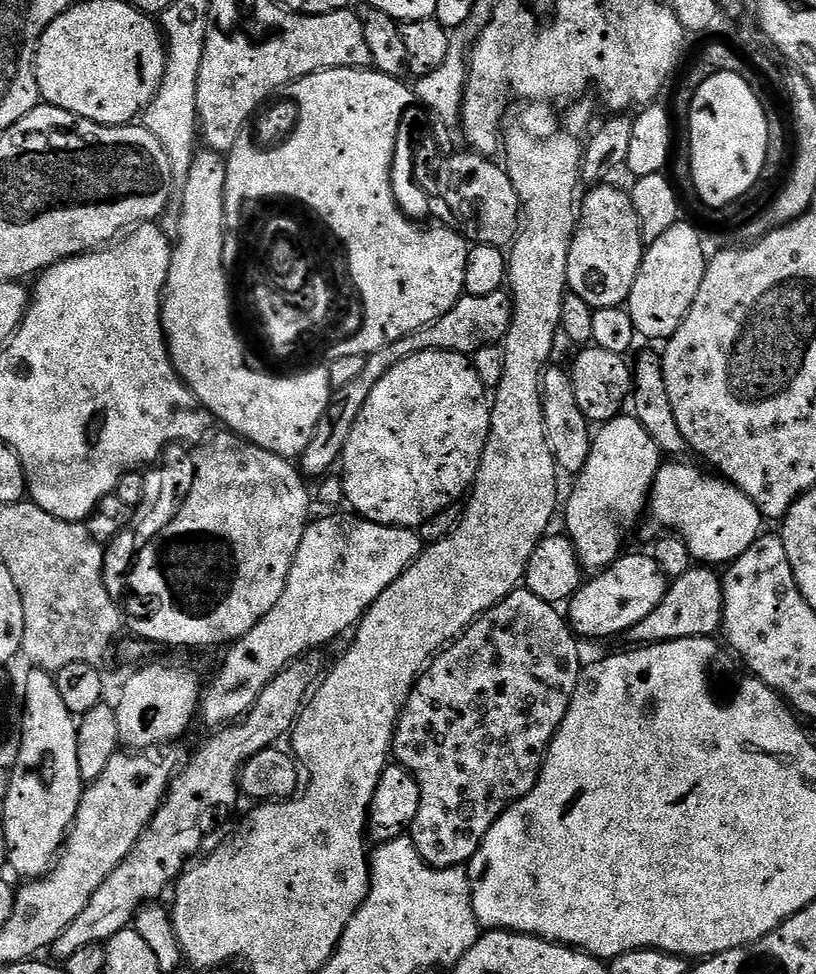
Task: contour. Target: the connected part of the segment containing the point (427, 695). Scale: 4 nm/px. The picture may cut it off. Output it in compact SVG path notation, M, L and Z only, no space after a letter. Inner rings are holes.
M521 586L511 592L500 604L478 617L464 633L453 640L444 651L432 658L431 664L420 673L412 693L408 695L406 706L396 724L396 733L392 739L392 756L395 763L401 764L418 782L420 791L420 805L418 814L410 826L410 835L414 846L421 858L431 864L433 868L455 868L467 865L473 854L479 850L480 844L486 838L490 826L512 804L517 804L540 781L540 769L544 766L544 753L547 752L550 742L556 736L556 731L562 726L562 718L566 718L566 710L570 706L570 698L574 698L574 690L578 686L578 678L582 671L580 664L580 648L578 637L572 631L565 613L557 605L538 598L538 594L528 591Z

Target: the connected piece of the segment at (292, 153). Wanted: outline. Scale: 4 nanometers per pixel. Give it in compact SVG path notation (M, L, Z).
M331 68L325 72L315 72L309 76L304 76L301 80L295 81L290 88L291 99L296 100L302 105L302 122L300 123L300 132L296 132L296 136L292 140L292 144L287 144L284 148L280 148L280 152L271 152L270 154L262 154L261 152L252 152L252 144L244 144L244 140L240 140L240 144L234 144L236 152L230 150L226 153L226 160L230 164L226 175L228 176L228 209L230 209L230 214L234 215L236 212L236 204L240 204L241 198L251 198L251 196L268 196L268 192L292 192L292 196L301 196L303 200L308 200L308 205L316 207L318 209L318 214L323 214L326 217L326 222L332 223L332 228L335 232L340 232L340 237L344 240L348 240L348 253L352 256L352 272L356 272L356 281L358 281L358 286L364 288L364 301L366 302L366 327L364 327L364 332L360 332L360 336L354 336L351 339L350 344L344 344L344 348L340 347L339 351L336 352L336 356L340 358L346 358L346 354L358 354L359 356L369 356L374 354L374 350L382 350L382 346L390 346L390 342L398 342L398 338L406 338L410 333L417 332L419 328L427 328L428 325L433 324L438 318L442 318L442 314L446 314L452 309L455 304L460 300L460 297L465 295L464 290L464 279L466 278L466 262L468 261L468 249L470 247L469 241L465 239L459 231L451 232L448 228L424 228L428 226L421 226L417 221L409 220L405 216L404 211L398 206L398 202L394 198L394 190L392 189L392 159L396 153L396 139L398 138L398 126L402 122L402 114L407 108L413 107L414 104L414 92L411 87L408 88L404 85L405 81L403 79L387 76L381 72L375 70L369 70L367 68Z

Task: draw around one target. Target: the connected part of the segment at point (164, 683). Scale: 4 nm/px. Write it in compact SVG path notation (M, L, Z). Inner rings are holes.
M160 660L157 664L148 664L145 663L143 666L145 668L140 668L137 672L132 672L128 676L128 681L124 684L124 689L120 692L120 701L115 701L114 707L116 713L118 714L118 734L120 735L121 745L128 750L143 750L145 748L160 748L161 746L167 745L164 744L167 740L176 740L188 727L192 724L192 719L195 721L198 716L198 709L202 699L202 683L200 684L200 676L191 668L188 664L183 664L180 660Z

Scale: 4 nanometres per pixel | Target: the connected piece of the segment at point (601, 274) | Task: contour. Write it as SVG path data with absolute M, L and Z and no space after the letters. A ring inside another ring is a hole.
M605 182L593 187L585 200L583 197L568 255L568 288L571 295L582 298L582 302L589 304L593 310L627 305L646 247L631 195L625 189L623 192L610 185Z

